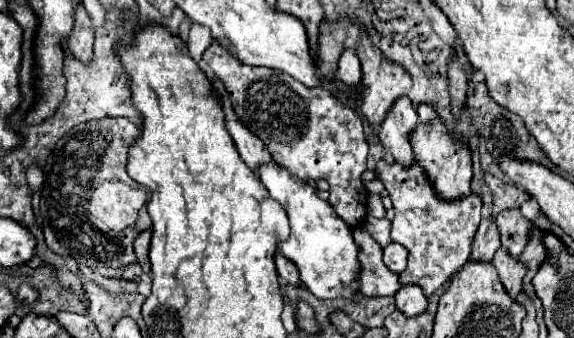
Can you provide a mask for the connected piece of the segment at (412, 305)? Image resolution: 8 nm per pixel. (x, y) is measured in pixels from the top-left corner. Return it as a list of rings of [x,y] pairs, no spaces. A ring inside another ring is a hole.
[[[403,285],[399,287],[399,291],[395,293],[395,307],[413,317],[413,315],[419,315],[421,311],[425,311],[425,305],[427,305],[427,297],[423,295],[421,287],[413,287],[413,285]]]

